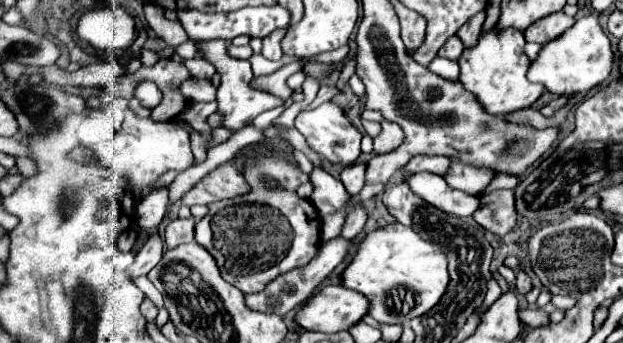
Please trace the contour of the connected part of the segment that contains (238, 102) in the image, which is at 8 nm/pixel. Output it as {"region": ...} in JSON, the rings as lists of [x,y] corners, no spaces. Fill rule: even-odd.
{"region":[[[203,40],[203,42],[199,42],[199,46],[205,50],[205,58],[209,62],[213,62],[217,66],[217,72],[221,74],[221,86],[217,90],[217,104],[219,104],[217,112],[221,114],[221,126],[223,128],[237,132],[243,126],[247,126],[261,112],[283,104],[283,98],[251,86],[253,72],[251,72],[249,60],[235,60],[235,58],[227,56],[227,42],[225,40]]]}

